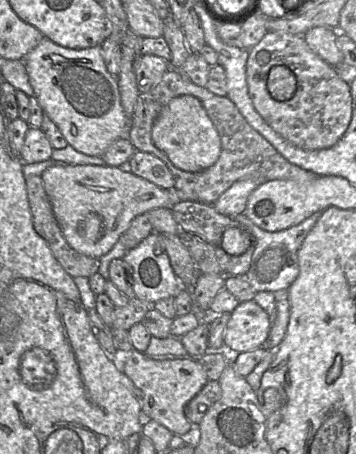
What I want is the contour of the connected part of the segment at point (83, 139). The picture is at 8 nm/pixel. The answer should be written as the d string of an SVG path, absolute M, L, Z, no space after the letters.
M43 37L38 45L27 53L23 62L34 97L69 146L85 155L101 156L114 141L126 136L130 118L121 105L118 79L108 72L100 46L71 49Z

